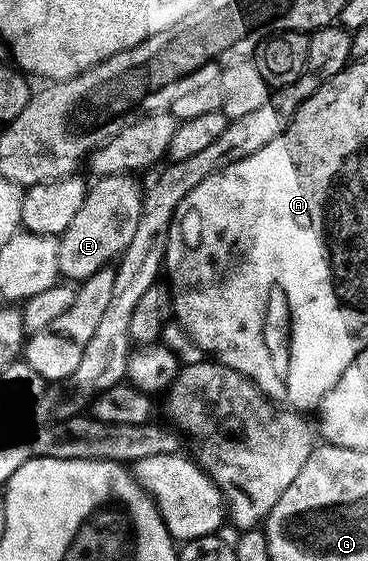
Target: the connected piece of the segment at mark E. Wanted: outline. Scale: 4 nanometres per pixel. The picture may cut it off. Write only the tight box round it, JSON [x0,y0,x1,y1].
[57,174,144,284]

